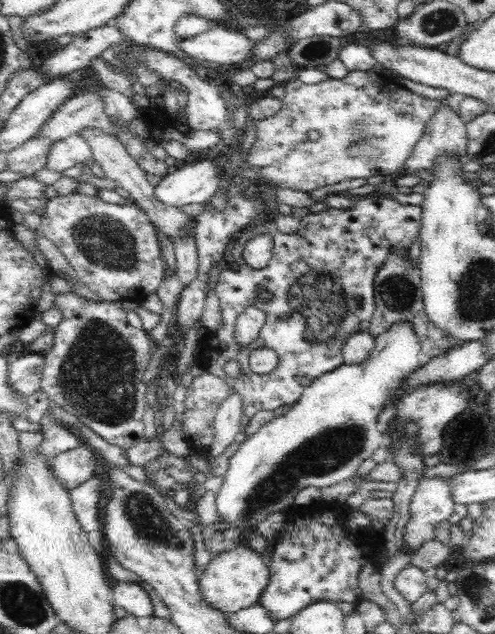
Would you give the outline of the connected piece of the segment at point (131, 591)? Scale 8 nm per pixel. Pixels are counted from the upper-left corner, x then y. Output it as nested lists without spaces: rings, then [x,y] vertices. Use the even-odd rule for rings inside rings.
[[[118,581],[111,588],[112,601],[115,606],[137,616],[153,616],[152,600],[148,592],[138,583]]]

